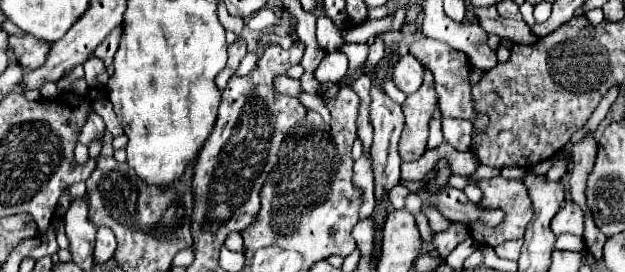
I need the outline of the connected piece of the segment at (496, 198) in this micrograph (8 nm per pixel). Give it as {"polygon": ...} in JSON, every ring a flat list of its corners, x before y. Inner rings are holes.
{"polygon":[[499,175,499,177,493,177,493,179,479,179,479,181,475,181,475,185,483,191,479,207,481,209,501,209,505,213,505,217,497,227,489,227,481,219,473,221,469,225,471,237,481,245,487,243,491,247,497,247,499,243,503,243,507,239,521,239,523,233,525,233,525,227,527,227,527,223,531,221,531,215,533,215,533,207,531,207,531,201,529,201,529,195,527,195,523,181,521,179,505,179,505,177]]}

